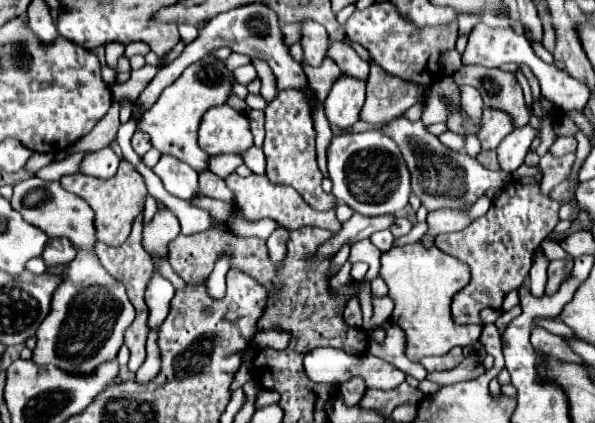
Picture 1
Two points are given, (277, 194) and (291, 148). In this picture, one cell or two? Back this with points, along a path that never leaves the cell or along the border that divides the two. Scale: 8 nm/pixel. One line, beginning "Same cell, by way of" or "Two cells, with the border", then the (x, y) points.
Two cells, with the border (266, 174), (266, 177), (274, 185), (287, 185), (296, 189), (302, 196), (302, 199), (310, 207), (316, 209), (316, 211), (335, 210)

